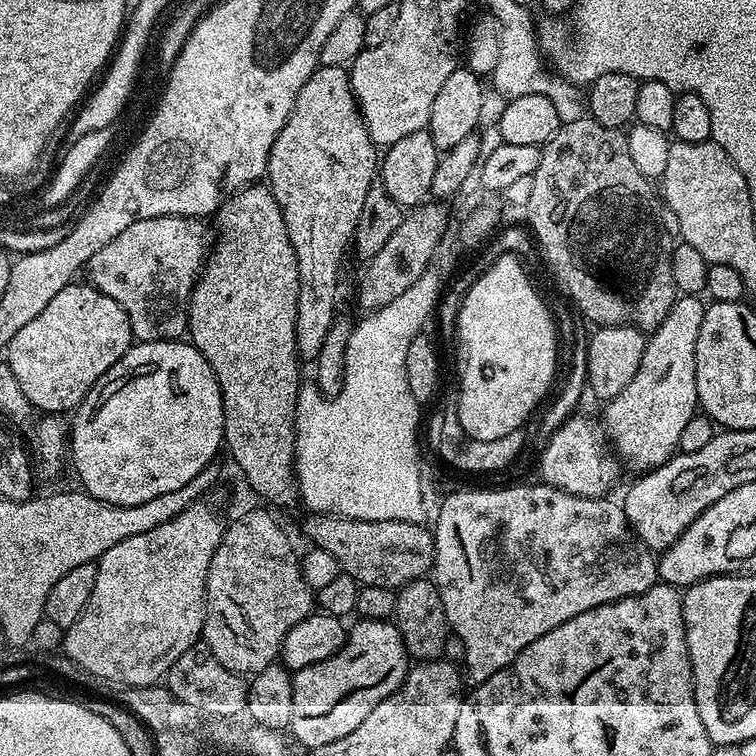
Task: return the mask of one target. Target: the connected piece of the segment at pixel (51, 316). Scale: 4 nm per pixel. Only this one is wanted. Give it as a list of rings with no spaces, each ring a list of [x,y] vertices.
[[[73,282],[67,284],[50,302],[43,307],[42,312],[36,318],[30,318],[14,334],[14,338],[8,343],[6,349],[6,359],[10,370],[14,370],[14,378],[18,380],[18,386],[22,386],[22,394],[32,403],[33,409],[44,414],[61,414],[75,409],[77,404],[81,404],[84,396],[91,389],[97,380],[126,354],[134,343],[132,335],[132,323],[128,317],[128,312],[114,298],[102,294],[98,289],[93,288],[91,283]]]

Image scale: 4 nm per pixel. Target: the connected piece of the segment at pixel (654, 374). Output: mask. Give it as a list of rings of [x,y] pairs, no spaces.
[[[677,295],[670,314],[647,337],[638,374],[634,374],[630,386],[603,405],[603,435],[612,439],[617,454],[630,467],[637,468],[637,473],[643,474],[672,459],[686,422],[697,415],[696,347],[706,307],[702,301],[700,296]]]

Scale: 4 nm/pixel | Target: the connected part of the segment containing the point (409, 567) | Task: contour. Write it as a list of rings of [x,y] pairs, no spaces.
[[[308,514],[304,520],[307,543],[326,550],[326,554],[334,554],[341,569],[353,576],[357,584],[393,590],[403,588],[412,580],[427,577],[433,571],[436,542],[433,533],[426,529],[424,524],[351,520],[327,514]]]

